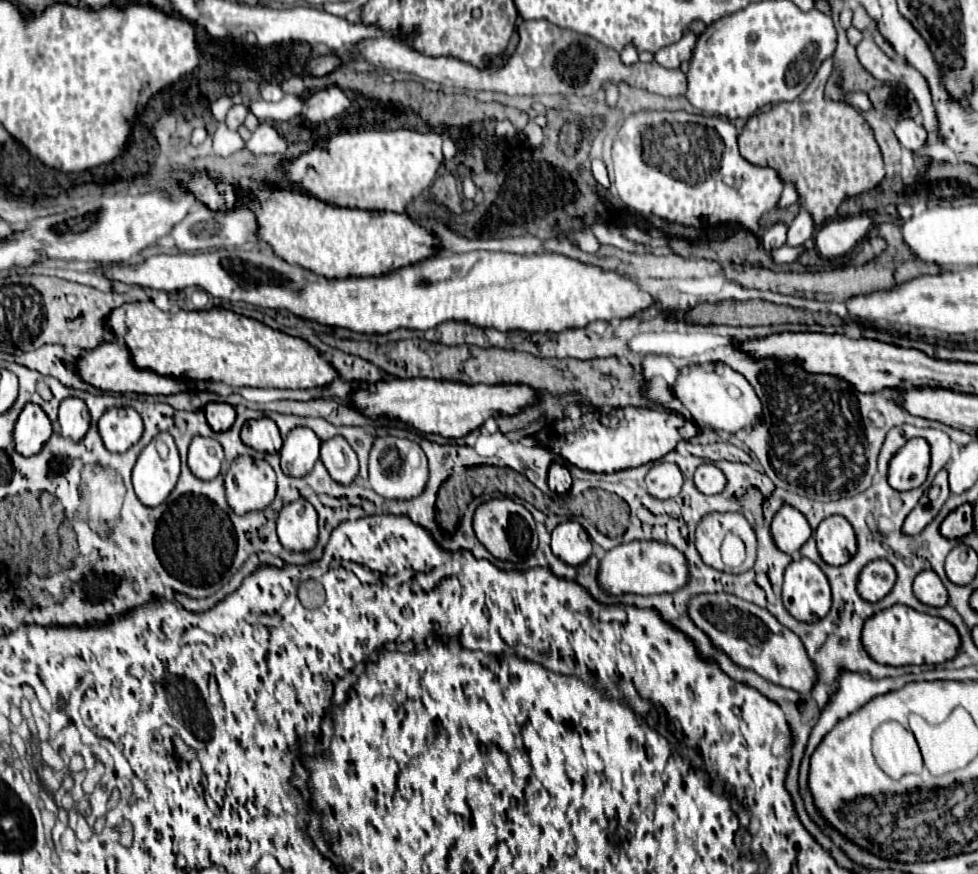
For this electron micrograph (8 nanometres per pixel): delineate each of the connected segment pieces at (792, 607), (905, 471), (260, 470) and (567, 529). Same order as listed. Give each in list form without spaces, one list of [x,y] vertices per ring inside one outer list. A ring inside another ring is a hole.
[[[808,558],[790,562],[784,572],[782,600],[786,610],[800,622],[824,618],[832,602],[826,574]]]
[[[922,438],[908,440],[890,460],[888,464],[888,484],[898,490],[914,490],[918,488],[926,476],[930,466],[930,446]]]
[[[236,458],[224,474],[224,490],[236,514],[266,508],[276,496],[276,474],[266,460]]]
[[[566,520],[552,532],[552,552],[564,562],[578,566],[590,558],[592,540],[578,522]]]

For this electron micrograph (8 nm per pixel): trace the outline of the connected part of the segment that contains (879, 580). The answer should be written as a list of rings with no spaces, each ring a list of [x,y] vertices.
[[[888,560],[870,562],[858,578],[858,594],[866,602],[878,602],[892,592],[896,584],[896,570]]]

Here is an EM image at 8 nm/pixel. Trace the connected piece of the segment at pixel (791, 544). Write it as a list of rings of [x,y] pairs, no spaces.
[[[784,506],[772,520],[772,536],[782,552],[798,554],[798,550],[810,540],[812,528],[802,512],[792,506]]]

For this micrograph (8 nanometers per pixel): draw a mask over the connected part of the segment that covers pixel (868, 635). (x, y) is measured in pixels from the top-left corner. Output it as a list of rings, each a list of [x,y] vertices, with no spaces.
[[[896,604],[872,616],[862,630],[862,642],[866,652],[880,662],[890,666],[908,666],[908,664],[944,664],[958,654],[962,644],[958,630],[944,618],[934,618],[930,614],[916,612],[914,608]]]

